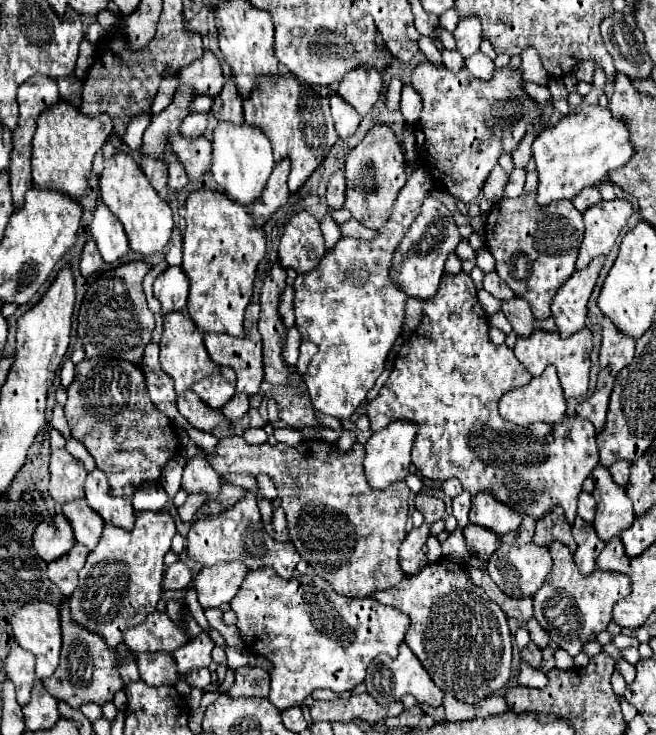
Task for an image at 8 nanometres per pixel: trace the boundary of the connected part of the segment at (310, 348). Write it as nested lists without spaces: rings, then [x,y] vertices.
[[[307,341],[301,343],[299,361],[297,361],[297,365],[295,365],[295,371],[297,371],[299,375],[305,373],[305,369],[307,369],[307,365],[309,365],[309,361],[311,361],[311,357],[313,357],[315,351],[317,351],[317,349],[315,349],[314,343],[307,343]]]

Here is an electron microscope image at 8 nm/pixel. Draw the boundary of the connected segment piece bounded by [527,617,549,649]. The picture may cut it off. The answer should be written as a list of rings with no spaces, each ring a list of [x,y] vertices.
[[[533,617],[531,621],[527,621],[527,631],[529,631],[529,635],[531,635],[531,641],[535,641],[541,649],[549,643],[549,633],[537,623],[535,617]]]

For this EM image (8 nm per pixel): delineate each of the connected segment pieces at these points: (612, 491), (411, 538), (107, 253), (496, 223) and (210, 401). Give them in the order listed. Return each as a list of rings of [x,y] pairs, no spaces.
[[[597,465],[593,469],[593,479],[595,479],[593,497],[597,501],[597,515],[593,525],[599,537],[603,541],[609,541],[611,537],[619,535],[619,531],[627,529],[627,525],[631,525],[631,521],[635,519],[633,505],[625,489],[613,481],[607,467]]]
[[[423,523],[421,527],[413,529],[403,545],[401,545],[401,551],[399,551],[399,561],[401,561],[401,567],[405,573],[417,573],[425,563],[427,563],[427,557],[425,557],[425,541],[429,539],[429,525]]]
[[[101,201],[97,205],[89,231],[107,265],[115,263],[119,257],[123,257],[129,251],[127,235],[123,233],[121,221],[117,221],[117,217]]]
[[[523,193],[515,199],[501,199],[493,205],[493,209],[487,215],[485,221],[485,247],[495,257],[495,271],[497,275],[515,291],[517,297],[523,297],[529,301],[533,317],[535,319],[549,319],[551,317],[551,299],[557,293],[557,289],[571,277],[575,271],[577,261],[577,249],[583,239],[583,219],[581,213],[573,207],[571,201],[553,201],[551,205],[537,205],[535,203],[537,193]]]
[[[171,311],[163,315],[161,337],[161,367],[173,379],[175,389],[193,389],[211,409],[221,409],[235,395],[235,371],[215,363],[203,345],[203,333],[185,311]]]

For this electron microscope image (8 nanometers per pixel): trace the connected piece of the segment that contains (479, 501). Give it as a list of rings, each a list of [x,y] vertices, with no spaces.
[[[491,491],[477,493],[473,497],[473,507],[469,513],[469,521],[481,527],[487,527],[495,531],[497,535],[503,535],[507,531],[513,531],[521,525],[521,515],[511,509],[509,505],[503,505],[503,501],[495,499]]]

